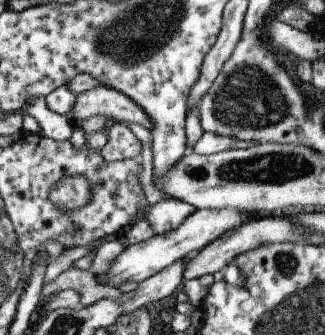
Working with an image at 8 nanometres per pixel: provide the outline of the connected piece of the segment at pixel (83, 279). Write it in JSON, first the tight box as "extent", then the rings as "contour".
{"extent":[41,265,123,306],"contour":[[[72,265],[53,281],[43,284],[41,289],[42,300],[65,289],[77,291],[83,306],[93,304],[102,298],[119,300],[123,293],[116,286],[100,285],[95,281],[91,271],[77,269]]]}

